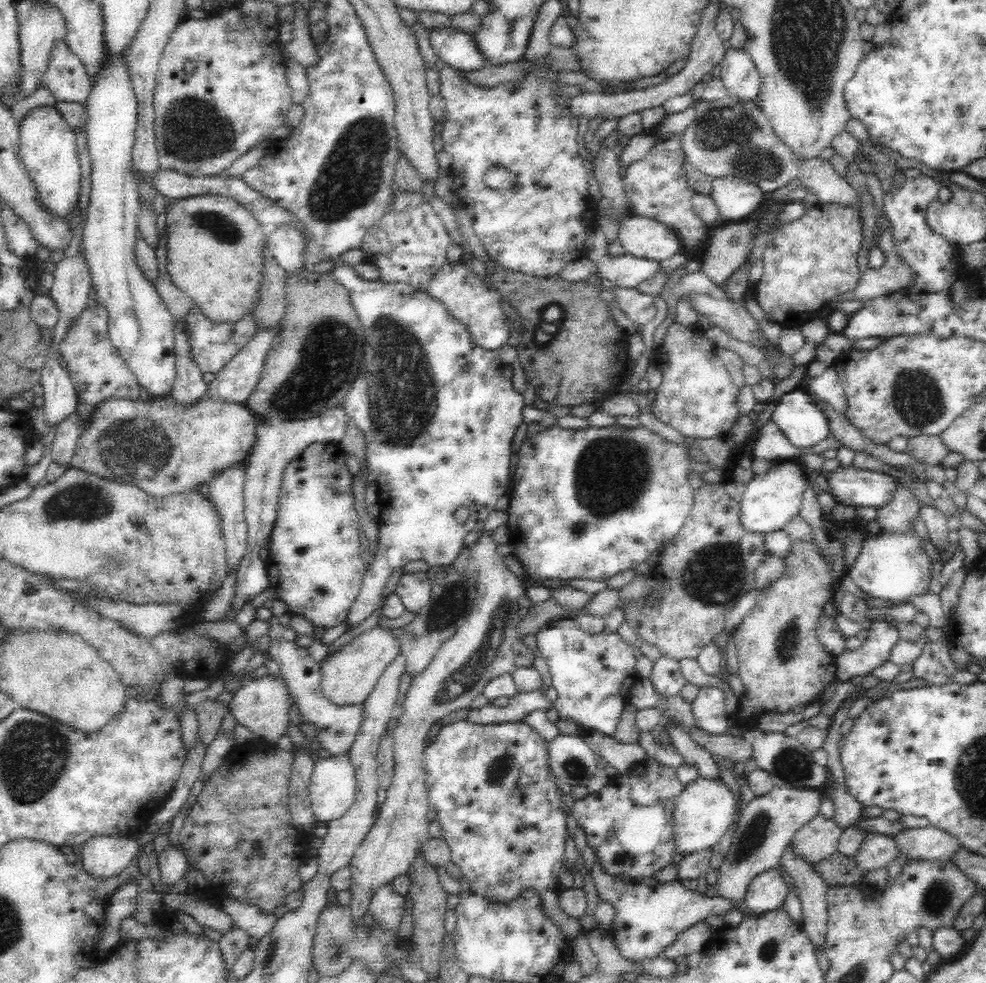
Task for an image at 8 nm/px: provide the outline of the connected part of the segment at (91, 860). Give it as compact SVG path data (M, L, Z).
M92 836L83 845L83 870L95 880L108 880L124 872L138 849L137 840L133 836Z

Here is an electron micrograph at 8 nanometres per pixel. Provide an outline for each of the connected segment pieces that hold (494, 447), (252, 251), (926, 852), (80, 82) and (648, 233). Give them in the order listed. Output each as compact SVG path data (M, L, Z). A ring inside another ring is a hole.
M331 258L334 261L334 269L330 273L338 283L344 285L351 296L352 306L358 315L364 330L366 342L364 344L364 356L359 369L357 381L352 381L350 392L346 394L344 408L347 416L354 422L364 435L366 449L366 468L367 473L376 476L375 484L378 487L377 504L380 508L379 517L379 542L375 552L374 562L367 567L363 576L361 589L359 590L356 600L354 600L349 616L346 618L348 626L353 628L363 620L370 617L377 610L379 603L382 602L381 594L384 590L388 577L396 570L404 566L411 560L424 560L431 566L451 565L456 556L458 556L464 544L464 536L468 532L482 530L484 521L492 510L496 510L496 500L505 494L509 486L510 456L512 456L512 438L520 424L523 423L522 412L525 408L523 394L519 394L514 389L510 379L504 377L504 369L508 366L502 362L499 350L484 350L476 347L470 341L470 335L466 327L449 314L446 307L432 298L426 291L414 290L406 283L384 282L380 279L367 281L349 265L337 258ZM458 506L465 506L469 510L469 519L463 524L454 519L454 512Z
M204 193L181 199L167 199L167 271L171 281L192 298L194 305L214 322L237 321L250 309L254 310L266 250L267 235L258 219L236 199L220 194Z
M931 825L905 828L892 838L898 853L908 859L952 862L952 856L962 850L962 845L952 835Z
M56 41L50 51L41 86L48 88L56 101L84 103L92 82L78 55L68 48L66 42Z
M631 214L619 225L617 240L625 254L661 261L682 251L678 233L656 219Z

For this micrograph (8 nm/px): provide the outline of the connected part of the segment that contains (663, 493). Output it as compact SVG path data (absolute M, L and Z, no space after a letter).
M615 424L605 427L590 426L582 429L548 427L541 430L536 436L526 438L517 455L518 465L513 480L514 489L511 490L509 506L506 510L509 516L506 526L512 555L516 559L518 558L522 570L524 570L518 577L526 589L530 586L538 586L540 580L552 580L552 578L558 578L558 580L591 578L592 580L606 581L619 572L636 568L636 564L646 561L652 552L658 552L659 548L667 543L667 540L676 536L693 505L693 489L687 476L689 471L692 471L688 460L690 453L683 446L662 440L659 434L643 426L630 428Z

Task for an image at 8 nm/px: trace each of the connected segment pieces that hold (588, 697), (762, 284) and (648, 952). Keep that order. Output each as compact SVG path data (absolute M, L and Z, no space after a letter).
M573 618L554 620L536 632L536 646L548 665L552 685L557 690L557 699L552 703L560 719L574 720L576 724L612 736L620 720L622 709L628 703L631 686L640 678L634 669L634 647L622 632L604 630L590 634L580 628Z
M818 202L773 234L760 260L763 274L755 283L755 299L782 329L799 328L834 296L854 290L860 275L856 258L861 246L862 218L858 205Z
M596 859L592 866L592 879L596 891L603 899L611 899L616 911L612 924L612 939L620 955L634 965L663 956L667 948L684 929L703 921L710 915L725 915L729 910L737 910L733 900L720 896L707 896L700 890L683 886L682 880L658 883L656 881L625 882L607 874L601 862Z

